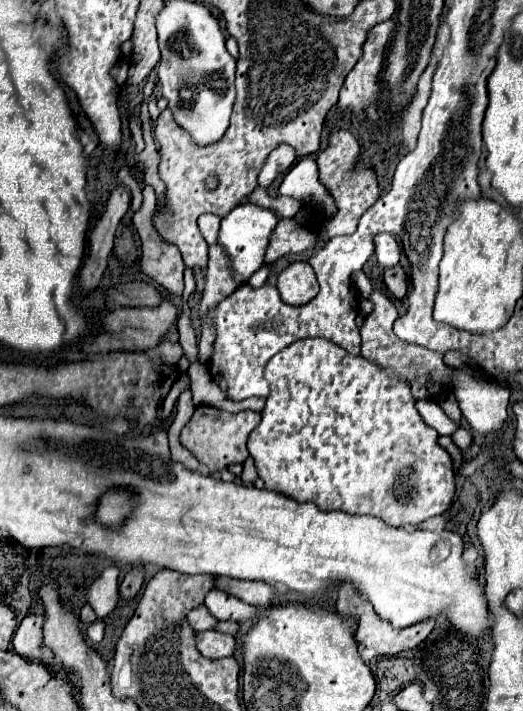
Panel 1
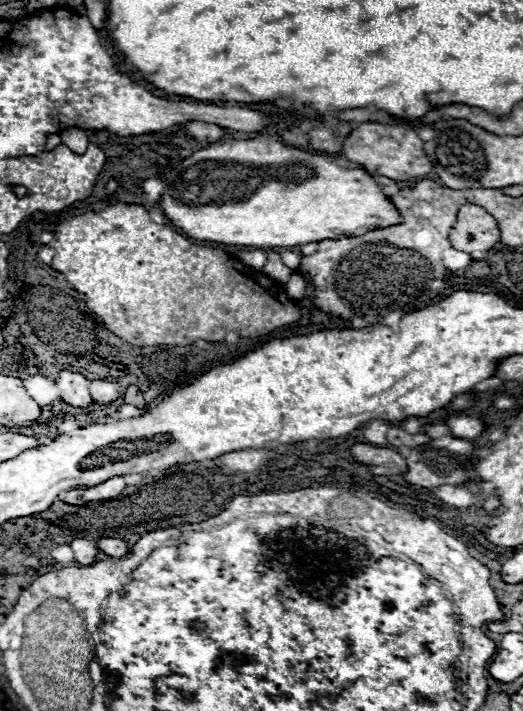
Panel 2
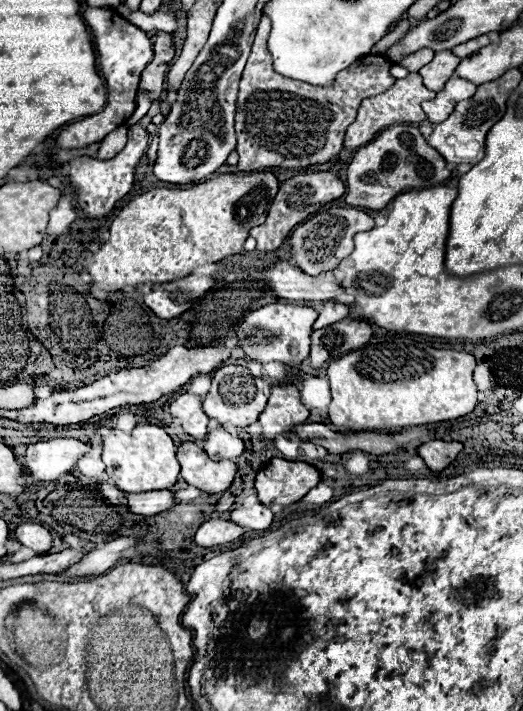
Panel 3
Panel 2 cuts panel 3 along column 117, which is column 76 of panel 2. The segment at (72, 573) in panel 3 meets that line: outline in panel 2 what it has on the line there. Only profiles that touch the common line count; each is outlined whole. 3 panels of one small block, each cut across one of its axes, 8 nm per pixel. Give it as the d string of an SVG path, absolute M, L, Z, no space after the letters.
M84 538L72 540L70 546L72 546L72 552L74 552L74 560L82 566L90 566L94 562L96 554L98 554L98 548L92 542L84 540Z

